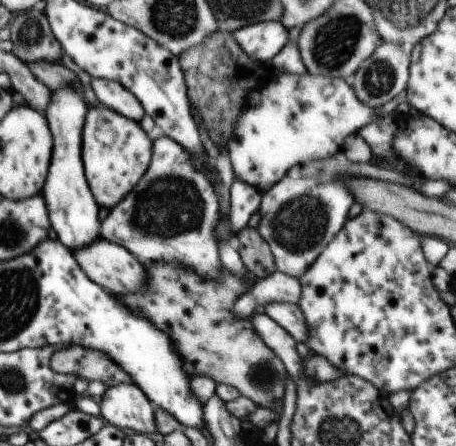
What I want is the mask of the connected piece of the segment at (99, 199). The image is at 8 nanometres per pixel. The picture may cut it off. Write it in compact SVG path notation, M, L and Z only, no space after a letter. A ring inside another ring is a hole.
M89 106L83 127L82 147L82 162L89 189L98 205L109 210L123 201L139 183L153 153L153 143L137 121L131 121L131 118L127 119L106 106Z

